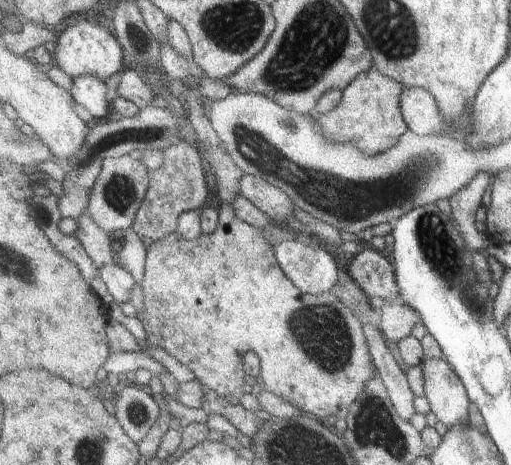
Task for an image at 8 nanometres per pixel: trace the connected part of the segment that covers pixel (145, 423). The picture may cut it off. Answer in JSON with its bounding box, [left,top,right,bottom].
[115,382,162,443]

